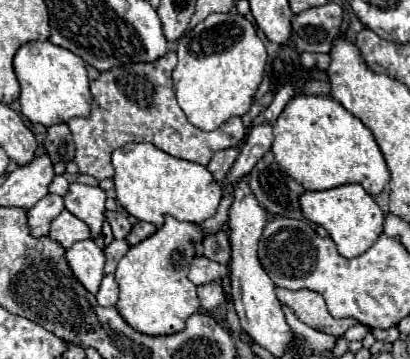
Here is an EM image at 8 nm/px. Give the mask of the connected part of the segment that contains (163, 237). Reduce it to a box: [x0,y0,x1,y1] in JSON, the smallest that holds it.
[116,216,206,334]

